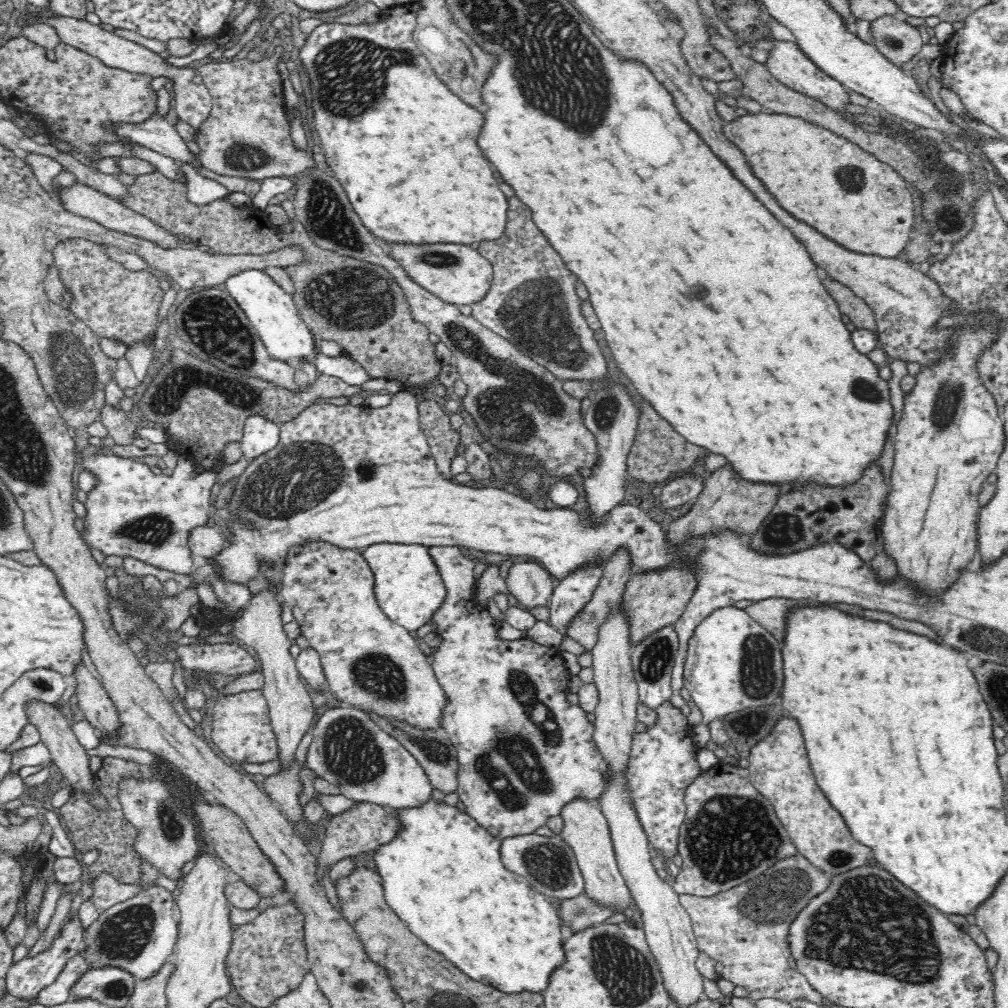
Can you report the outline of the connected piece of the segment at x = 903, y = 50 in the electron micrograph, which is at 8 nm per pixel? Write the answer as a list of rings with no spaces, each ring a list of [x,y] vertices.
[[[882,16],[872,21],[872,25],[873,32],[881,36],[877,47],[897,67],[902,67],[924,46],[919,30],[908,24],[904,17]]]

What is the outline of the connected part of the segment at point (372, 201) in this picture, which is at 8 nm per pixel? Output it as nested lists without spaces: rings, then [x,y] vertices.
[[[386,12],[382,14],[382,17],[388,17],[386,22],[376,22],[374,24],[360,24],[360,25],[350,25],[350,24],[336,24],[336,23],[323,23],[320,26],[316,26],[312,33],[308,36],[306,44],[301,49],[299,53],[300,61],[302,62],[305,71],[310,74],[310,82],[312,82],[312,108],[314,108],[314,118],[313,124],[316,132],[318,133],[318,138],[321,141],[320,146],[324,151],[323,155],[326,158],[326,164],[330,166],[331,173],[339,180],[339,183],[343,186],[345,193],[348,194],[349,201],[352,202],[353,209],[355,213],[361,218],[363,225],[373,234],[374,237],[380,239],[385,245],[434,245],[434,244],[463,244],[469,245],[474,244],[474,242],[482,242],[488,240],[498,240],[504,236],[506,232],[506,222],[508,222],[508,202],[506,202],[506,194],[500,190],[498,186],[498,178],[494,178],[494,172],[492,172],[492,166],[490,166],[490,160],[484,156],[482,148],[478,146],[478,136],[482,132],[482,126],[484,126],[484,114],[478,112],[476,108],[468,106],[463,99],[458,98],[456,94],[452,94],[442,82],[437,78],[435,71],[432,69],[430,61],[422,54],[422,52],[416,47],[413,42],[412,32],[416,29],[417,18],[414,18],[412,14],[392,14],[392,16],[386,16]]]

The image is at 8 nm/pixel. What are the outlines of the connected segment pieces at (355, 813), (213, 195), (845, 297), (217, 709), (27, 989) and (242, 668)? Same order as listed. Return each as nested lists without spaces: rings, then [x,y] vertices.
[[[358,802],[356,808],[352,808],[344,814],[338,814],[338,816],[332,815],[327,823],[322,850],[315,858],[317,883],[320,884],[324,880],[324,876],[330,872],[330,866],[340,862],[342,858],[364,854],[370,850],[376,851],[380,846],[390,844],[400,832],[402,832],[402,821],[398,819],[398,815],[382,806]]]
[[[175,160],[175,163],[184,175],[188,187],[188,199],[190,201],[198,204],[206,204],[217,198],[226,197],[231,193],[220,182],[202,177],[192,161]]]
[[[830,275],[824,278],[823,286],[838,303],[840,312],[846,314],[856,328],[876,331],[874,313],[862,297],[854,294],[854,291],[845,286],[844,283],[833,280]]]
[[[248,690],[224,696],[212,708],[212,742],[231,762],[266,764],[277,757],[276,737],[269,720],[269,706],[261,690]]]
[[[74,914],[70,918],[66,917],[64,924],[60,927],[60,932],[58,931],[49,948],[34,956],[25,956],[8,970],[6,983],[9,994],[17,998],[36,998],[40,990],[44,990],[56,982],[56,978],[62,973],[69,958],[72,958],[82,946],[84,932],[85,928],[82,926],[78,914]]]
[[[236,643],[176,646],[182,668],[202,669],[226,676],[241,676],[254,672],[256,658]]]

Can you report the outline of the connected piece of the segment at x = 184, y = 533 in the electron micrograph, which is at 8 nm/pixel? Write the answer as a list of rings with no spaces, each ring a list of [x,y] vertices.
[[[94,450],[87,452],[82,466],[92,469],[98,475],[99,484],[94,491],[88,492],[84,503],[87,518],[84,521],[84,532],[80,534],[90,548],[98,549],[105,556],[132,557],[163,570],[193,573],[192,553],[187,543],[188,533],[196,526],[205,525],[210,518],[210,494],[216,481],[214,470],[207,470],[204,474],[192,478],[195,470],[194,459],[180,455],[173,473],[167,476],[153,473],[149,466],[132,458],[97,454]]]

